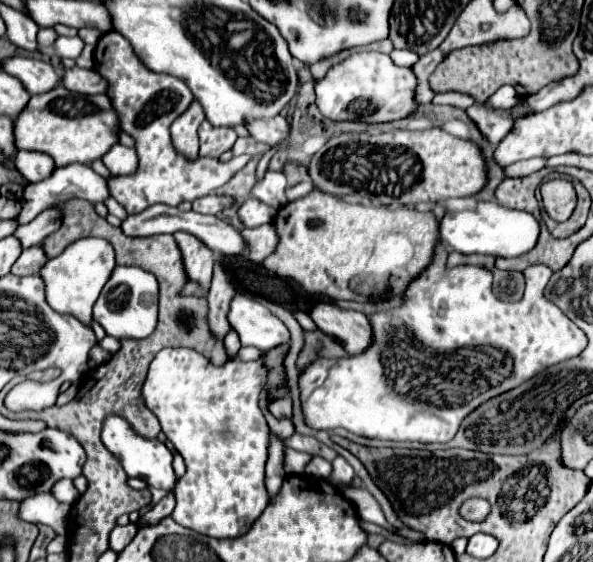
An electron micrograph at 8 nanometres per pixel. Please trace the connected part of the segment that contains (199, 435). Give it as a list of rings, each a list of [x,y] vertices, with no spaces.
[[[162,349],[154,361],[150,363],[150,371],[148,371],[148,379],[142,387],[142,397],[146,401],[146,405],[156,413],[156,417],[160,419],[162,423],[162,433],[174,443],[176,451],[184,457],[184,463],[186,463],[186,473],[184,477],[176,483],[174,487],[174,495],[176,495],[176,509],[172,511],[172,519],[186,527],[186,529],[192,529],[192,531],[198,531],[200,535],[208,535],[208,537],[216,537],[216,539],[234,539],[234,537],[240,537],[244,535],[252,523],[262,515],[266,503],[268,503],[268,493],[266,493],[266,487],[264,487],[264,467],[266,467],[266,461],[268,461],[268,423],[264,419],[264,413],[260,411],[258,407],[258,397],[260,397],[260,391],[264,389],[267,369],[264,369],[262,365],[262,355],[260,359],[252,359],[248,363],[244,361],[238,361],[238,359],[232,359],[228,361],[226,365],[222,367],[214,367],[212,363],[208,363],[208,359],[200,353],[196,353],[194,349]]]

